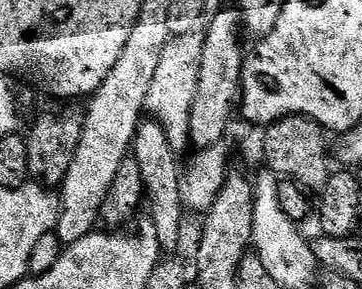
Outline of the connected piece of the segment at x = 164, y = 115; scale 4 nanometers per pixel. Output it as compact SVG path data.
M198 33L186 36L174 36L163 50L163 58L159 58L159 66L155 70L155 79L151 81L151 90L147 90L145 112L164 128L169 144L174 150L189 148L189 119L191 118L191 102L195 98L195 86L199 86L199 62L203 58L202 37Z

